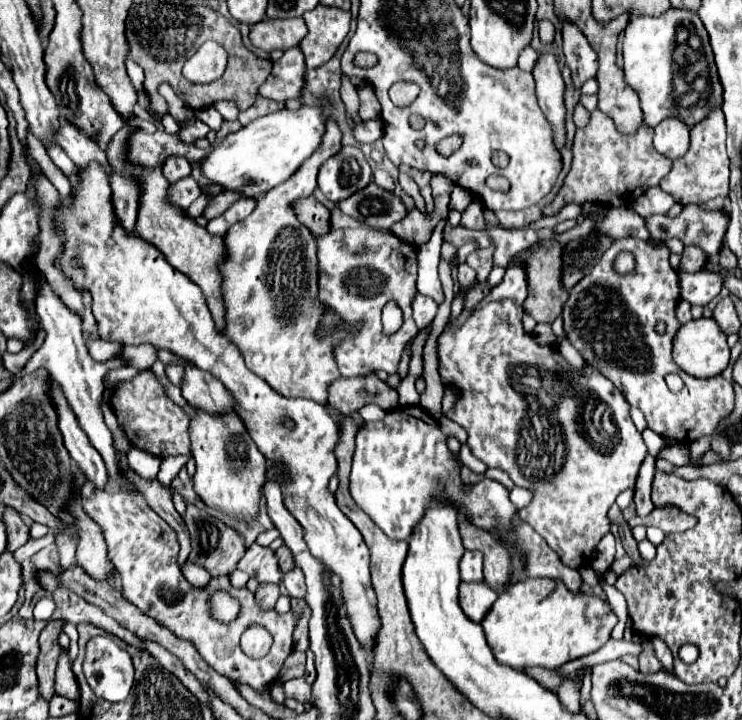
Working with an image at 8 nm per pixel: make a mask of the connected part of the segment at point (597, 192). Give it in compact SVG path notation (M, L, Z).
M600 110L592 112L586 128L578 128L574 136L572 170L564 180L558 196L544 208L546 216L556 214L568 202L602 202L608 206L632 206L648 188L656 186L672 168L672 162L652 146L652 130L642 124L634 136L622 136L610 116Z

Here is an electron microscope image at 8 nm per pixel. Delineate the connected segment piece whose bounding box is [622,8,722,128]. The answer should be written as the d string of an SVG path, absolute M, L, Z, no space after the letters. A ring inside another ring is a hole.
M670 8L658 18L650 18L650 16L632 18L624 30L624 38L626 38L622 42L624 80L638 94L644 120L650 128L660 124L666 116L678 116L688 126L694 126L696 122L706 118L714 106L722 106L722 84L718 80L714 62L708 62L710 72L706 74L706 88L698 90L698 96L702 96L702 92L708 92L706 96L708 112L700 116L702 114L700 108L680 108L678 104L674 104L674 54L678 54L676 48L684 48L684 54L712 54L708 33L695 12ZM686 19L691 22L686 24Z

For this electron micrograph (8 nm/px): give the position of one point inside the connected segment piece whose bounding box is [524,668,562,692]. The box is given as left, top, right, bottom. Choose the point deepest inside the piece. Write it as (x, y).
(549, 678)

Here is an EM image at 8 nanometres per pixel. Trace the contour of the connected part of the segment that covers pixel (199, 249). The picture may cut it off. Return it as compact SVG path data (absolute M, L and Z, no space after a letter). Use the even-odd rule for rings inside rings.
M126 122L124 128L114 134L114 138L110 140L110 144L106 148L108 162L110 162L110 166L114 168L116 174L138 176L138 180L142 180L142 200L138 204L136 236L140 236L142 240L154 244L176 270L180 270L196 286L200 286L200 290L202 290L202 294L204 294L204 298L208 302L210 314L212 314L212 318L216 322L216 328L222 330L224 304L222 304L222 294L220 294L220 274L218 274L218 268L216 268L218 260L222 260L222 254L224 254L222 238L208 234L208 230L202 228L186 212L182 212L182 208L170 208L170 204L166 204L166 188L170 188L170 182L164 178L162 168L134 166L134 164L128 162L128 140L136 130L138 130L136 126L130 126Z

